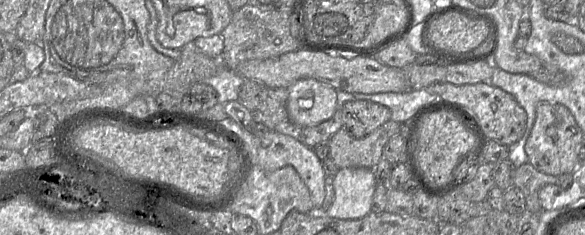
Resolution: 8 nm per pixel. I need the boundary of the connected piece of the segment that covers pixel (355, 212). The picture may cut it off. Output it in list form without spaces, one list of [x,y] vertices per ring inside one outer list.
[[[348,167],[348,168],[339,168],[338,172],[334,176],[334,200],[329,209],[325,213],[319,213],[319,214],[325,214],[331,218],[339,218],[339,219],[361,219],[364,216],[366,216],[368,213],[371,212],[371,203],[372,203],[372,197],[375,192],[376,188],[376,179],[373,174],[373,170],[366,167]]]

